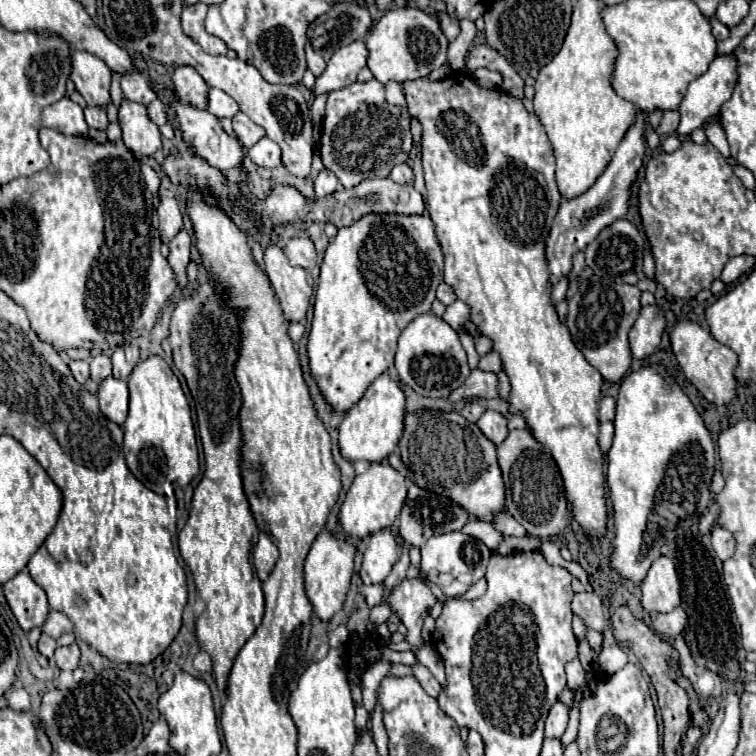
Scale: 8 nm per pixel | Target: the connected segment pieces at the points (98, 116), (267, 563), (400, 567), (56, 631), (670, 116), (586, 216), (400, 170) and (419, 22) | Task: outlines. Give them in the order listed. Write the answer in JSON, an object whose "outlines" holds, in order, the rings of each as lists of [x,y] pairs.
{"outlines":[[[[86,107],[84,109],[84,115],[86,115],[86,123],[90,125],[90,127],[94,127],[94,129],[100,129],[100,131],[106,131],[108,129],[108,117],[106,117],[106,113],[102,111],[102,109],[98,109],[98,107]]],[[[260,533],[258,543],[252,549],[252,563],[256,567],[256,573],[258,573],[260,581],[264,581],[268,577],[268,573],[272,571],[276,559],[278,559],[278,547],[270,539],[270,535]]],[[[400,541],[400,545],[402,545],[402,557],[400,557],[400,561],[394,565],[392,573],[390,573],[390,575],[386,577],[386,581],[384,581],[386,591],[392,591],[398,583],[402,583],[402,581],[406,579],[408,567],[410,567],[410,561],[408,561],[408,545],[406,545],[404,541]]],[[[50,611],[46,623],[42,625],[42,631],[44,631],[46,635],[58,639],[62,633],[72,631],[72,623],[70,623],[70,619],[68,619],[64,613],[60,613],[60,611]]],[[[668,111],[668,113],[664,113],[664,117],[662,117],[662,121],[660,121],[660,127],[658,127],[656,131],[658,131],[660,135],[670,135],[670,133],[676,131],[678,121],[680,121],[680,113],[678,113],[678,111]]],[[[640,111],[636,117],[636,123],[630,127],[624,141],[616,149],[612,161],[608,163],[606,171],[596,179],[596,183],[586,193],[582,193],[574,199],[562,201],[558,215],[556,215],[556,221],[552,225],[552,233],[548,235],[548,245],[546,245],[552,285],[556,285],[562,275],[570,273],[572,255],[576,251],[586,249],[586,245],[598,237],[598,233],[600,233],[600,229],[604,229],[604,225],[610,225],[612,221],[626,215],[626,211],[628,211],[628,187],[636,179],[636,171],[642,165],[644,149],[646,149],[646,145],[644,145],[644,113]]],[[[404,163],[404,165],[396,165],[396,167],[392,169],[390,179],[392,179],[394,183],[398,183],[398,185],[412,185],[412,181],[414,181],[414,173],[412,173],[410,165]]],[[[400,7],[384,13],[376,29],[366,37],[366,45],[370,51],[368,69],[374,73],[374,77],[380,83],[404,83],[408,79],[426,77],[434,69],[442,67],[446,63],[448,39],[434,17],[428,17],[424,11],[414,7]]]]}

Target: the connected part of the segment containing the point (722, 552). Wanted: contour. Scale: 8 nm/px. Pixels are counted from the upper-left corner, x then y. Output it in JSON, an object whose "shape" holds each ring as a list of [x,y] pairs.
{"shape":[[[720,525],[712,527],[712,547],[716,551],[716,555],[726,561],[728,557],[734,555],[736,551],[736,541],[732,539],[732,533],[728,529],[722,529]]]}

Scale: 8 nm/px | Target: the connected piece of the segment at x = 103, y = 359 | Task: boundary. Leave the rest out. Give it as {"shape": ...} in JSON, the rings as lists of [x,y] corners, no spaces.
{"shape":[[[98,353],[90,359],[90,377],[92,381],[96,383],[102,383],[106,377],[112,375],[112,363],[110,363],[110,357]]]}

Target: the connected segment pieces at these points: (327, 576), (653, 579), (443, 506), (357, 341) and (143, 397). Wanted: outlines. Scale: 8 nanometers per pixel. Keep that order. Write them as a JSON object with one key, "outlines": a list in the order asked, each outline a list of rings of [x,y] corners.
{"outlines":[[[[320,531],[312,543],[312,549],[304,563],[304,579],[306,579],[306,595],[322,621],[330,621],[336,611],[342,609],[346,593],[350,589],[350,579],[354,571],[356,547],[348,539],[334,537],[330,531]]],[[[658,557],[640,585],[640,603],[650,613],[670,613],[680,605],[680,581],[672,559]]],[[[408,481],[408,499],[406,505],[400,513],[400,537],[414,545],[414,547],[422,547],[430,537],[434,535],[442,535],[442,533],[450,533],[450,531],[460,531],[472,517],[464,507],[460,507],[456,501],[452,501],[450,497],[438,495],[438,493],[430,493],[422,487],[418,487],[416,483]]],[[[370,213],[368,217],[356,221],[356,225],[340,229],[330,241],[316,289],[314,319],[308,337],[308,363],[324,401],[336,413],[346,413],[360,401],[370,383],[394,361],[396,341],[406,325],[416,315],[432,309],[436,289],[442,283],[442,263],[442,251],[428,215],[396,217]]],[[[150,355],[146,361],[140,361],[130,373],[128,389],[130,413],[126,423],[122,425],[122,431],[124,457],[130,473],[154,493],[164,493],[166,481],[174,489],[186,487],[198,475],[200,459],[190,403],[180,387],[178,377],[162,357]]]]}

